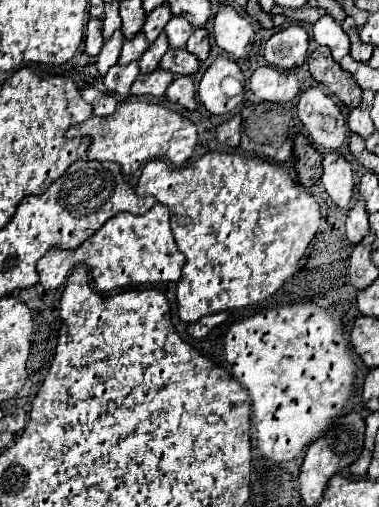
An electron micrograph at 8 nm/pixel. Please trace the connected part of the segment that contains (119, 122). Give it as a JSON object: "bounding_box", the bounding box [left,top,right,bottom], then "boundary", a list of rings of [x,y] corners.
{"bounding_box":[67,100,197,174],"boundary":[[[139,100],[123,102],[109,118],[89,118],[87,122],[67,130],[67,136],[89,136],[91,146],[87,150],[89,160],[117,162],[123,174],[133,174],[141,164],[149,160],[165,160],[173,166],[183,166],[197,144],[197,128],[193,122],[185,120],[181,114],[161,106]]]}

